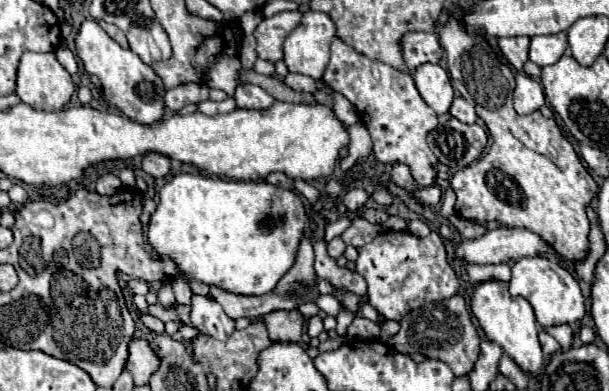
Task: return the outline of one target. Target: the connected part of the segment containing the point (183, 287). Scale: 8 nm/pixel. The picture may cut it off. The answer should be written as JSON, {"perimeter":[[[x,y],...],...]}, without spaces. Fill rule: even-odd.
{"perimeter":[[[171,280],[171,286],[173,286],[173,292],[175,292],[175,298],[177,298],[177,304],[185,304],[189,306],[191,304],[191,288],[183,282],[183,280]]]}

